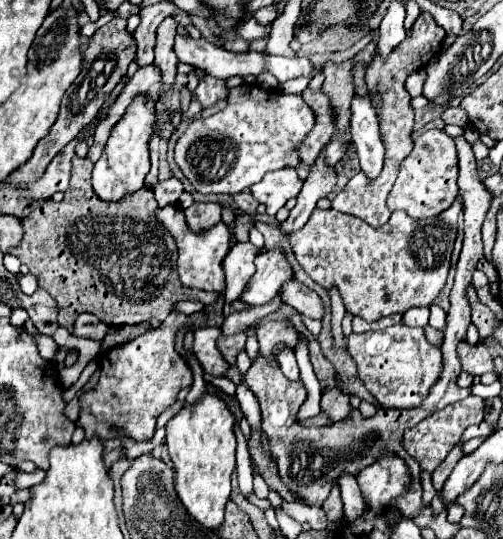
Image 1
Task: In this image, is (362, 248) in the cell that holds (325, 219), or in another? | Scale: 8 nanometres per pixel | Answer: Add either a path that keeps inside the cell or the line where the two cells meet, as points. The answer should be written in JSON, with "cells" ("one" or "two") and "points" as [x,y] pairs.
{"cells":"one","points":[[364,248]]}

